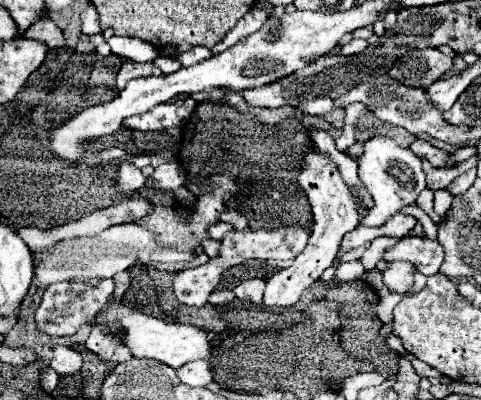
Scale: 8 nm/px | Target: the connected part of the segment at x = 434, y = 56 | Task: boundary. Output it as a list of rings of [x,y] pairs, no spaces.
[[[436,48],[410,50],[388,72],[398,82],[412,88],[428,88],[432,82],[440,80],[454,64],[452,56],[444,56]]]

